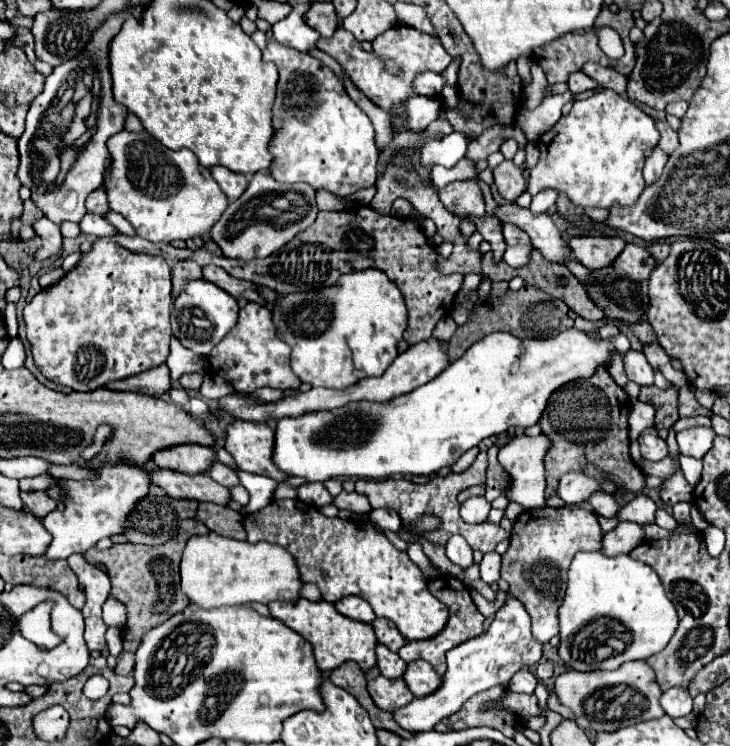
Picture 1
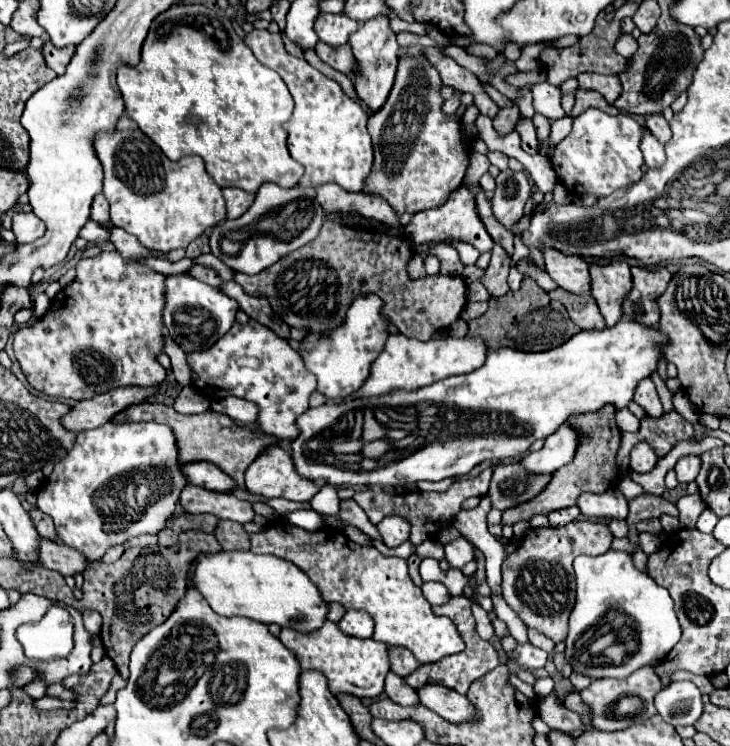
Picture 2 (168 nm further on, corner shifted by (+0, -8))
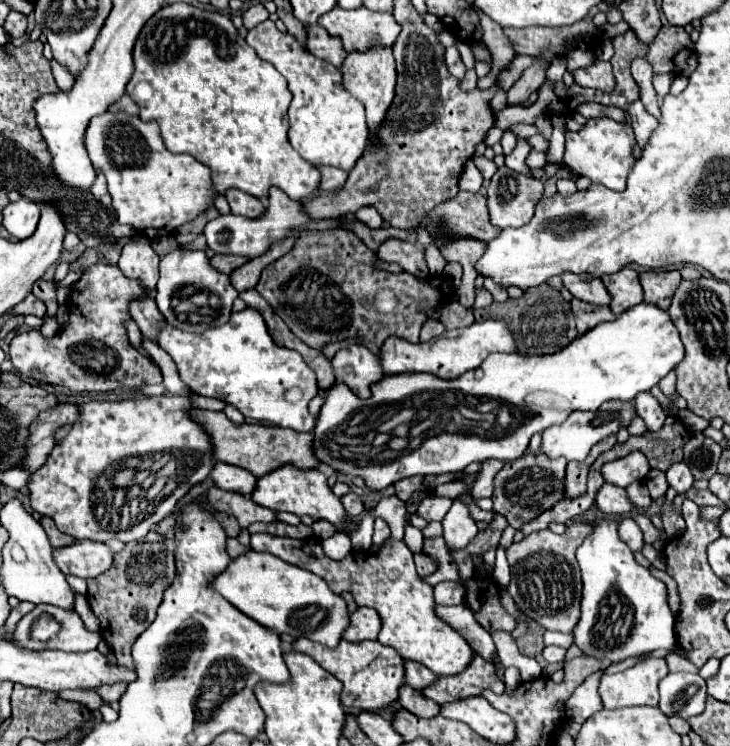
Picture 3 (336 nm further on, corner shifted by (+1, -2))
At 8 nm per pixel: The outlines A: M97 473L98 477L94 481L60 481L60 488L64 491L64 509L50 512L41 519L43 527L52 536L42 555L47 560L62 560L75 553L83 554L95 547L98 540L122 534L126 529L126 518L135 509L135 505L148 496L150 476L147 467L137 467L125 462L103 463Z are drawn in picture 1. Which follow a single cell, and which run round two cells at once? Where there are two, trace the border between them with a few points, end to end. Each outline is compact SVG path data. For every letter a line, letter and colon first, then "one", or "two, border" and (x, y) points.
A: one

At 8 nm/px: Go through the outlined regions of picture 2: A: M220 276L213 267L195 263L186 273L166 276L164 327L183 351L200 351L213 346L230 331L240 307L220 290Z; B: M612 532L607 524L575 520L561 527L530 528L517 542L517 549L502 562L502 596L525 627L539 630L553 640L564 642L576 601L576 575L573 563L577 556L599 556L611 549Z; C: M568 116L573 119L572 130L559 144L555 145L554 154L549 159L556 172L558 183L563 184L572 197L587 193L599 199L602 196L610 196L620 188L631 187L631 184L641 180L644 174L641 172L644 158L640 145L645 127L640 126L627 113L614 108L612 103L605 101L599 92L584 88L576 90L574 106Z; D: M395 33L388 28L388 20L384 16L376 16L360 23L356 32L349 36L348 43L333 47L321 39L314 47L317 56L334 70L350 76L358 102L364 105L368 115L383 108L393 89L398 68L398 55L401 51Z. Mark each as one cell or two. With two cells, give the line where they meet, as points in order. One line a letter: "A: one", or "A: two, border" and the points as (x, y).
A: two, border (187, 272), (201, 281), (219, 287)
B: one
C: two, border (620, 112), (609, 114), (597, 107), (588, 107), (573, 119)
D: two, border (348, 42), (355, 65), (353, 72), (349, 75)

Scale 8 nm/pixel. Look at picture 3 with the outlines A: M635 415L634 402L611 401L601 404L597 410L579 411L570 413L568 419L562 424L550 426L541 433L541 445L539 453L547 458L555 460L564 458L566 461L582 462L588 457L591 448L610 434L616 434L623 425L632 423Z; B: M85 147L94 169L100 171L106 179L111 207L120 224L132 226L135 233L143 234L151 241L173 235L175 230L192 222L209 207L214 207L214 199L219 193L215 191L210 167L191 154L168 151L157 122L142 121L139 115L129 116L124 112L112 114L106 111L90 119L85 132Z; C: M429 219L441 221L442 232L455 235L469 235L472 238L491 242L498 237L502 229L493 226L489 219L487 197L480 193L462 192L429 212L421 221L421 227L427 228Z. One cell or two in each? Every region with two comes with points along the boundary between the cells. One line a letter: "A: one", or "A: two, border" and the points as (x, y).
A: one
B: one
C: one

